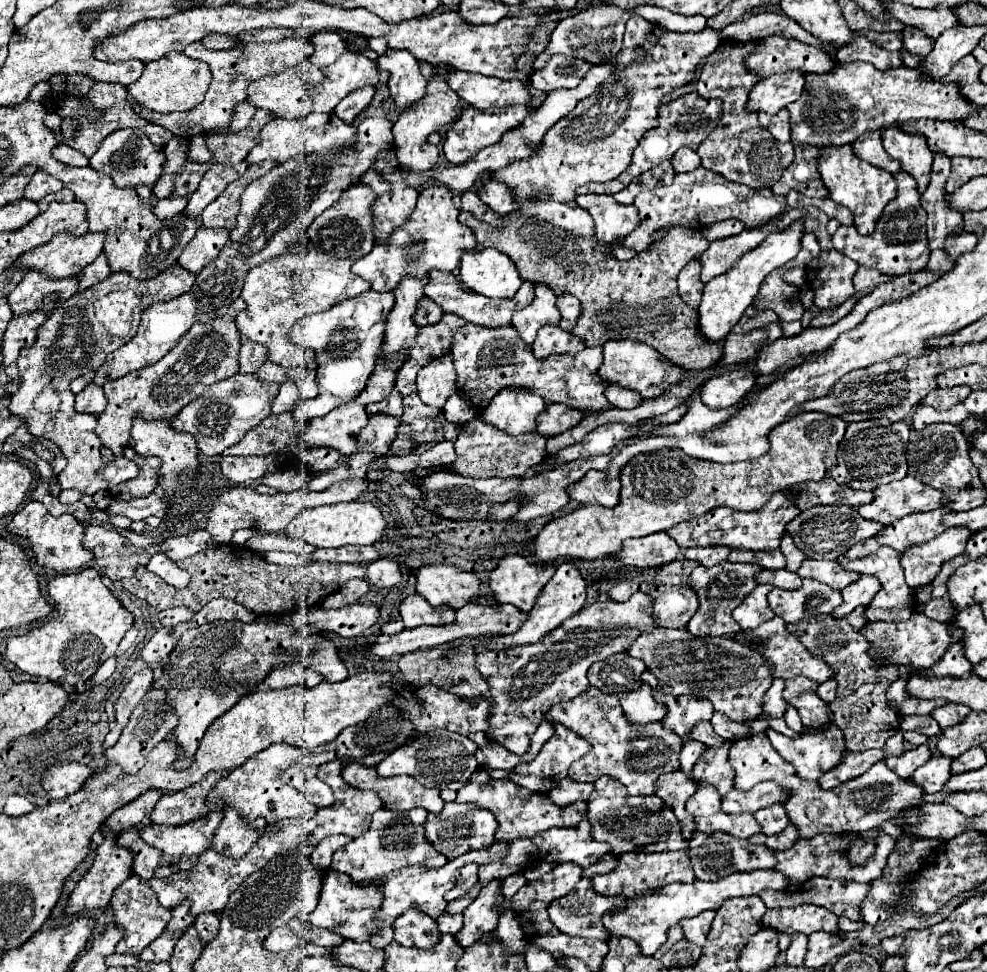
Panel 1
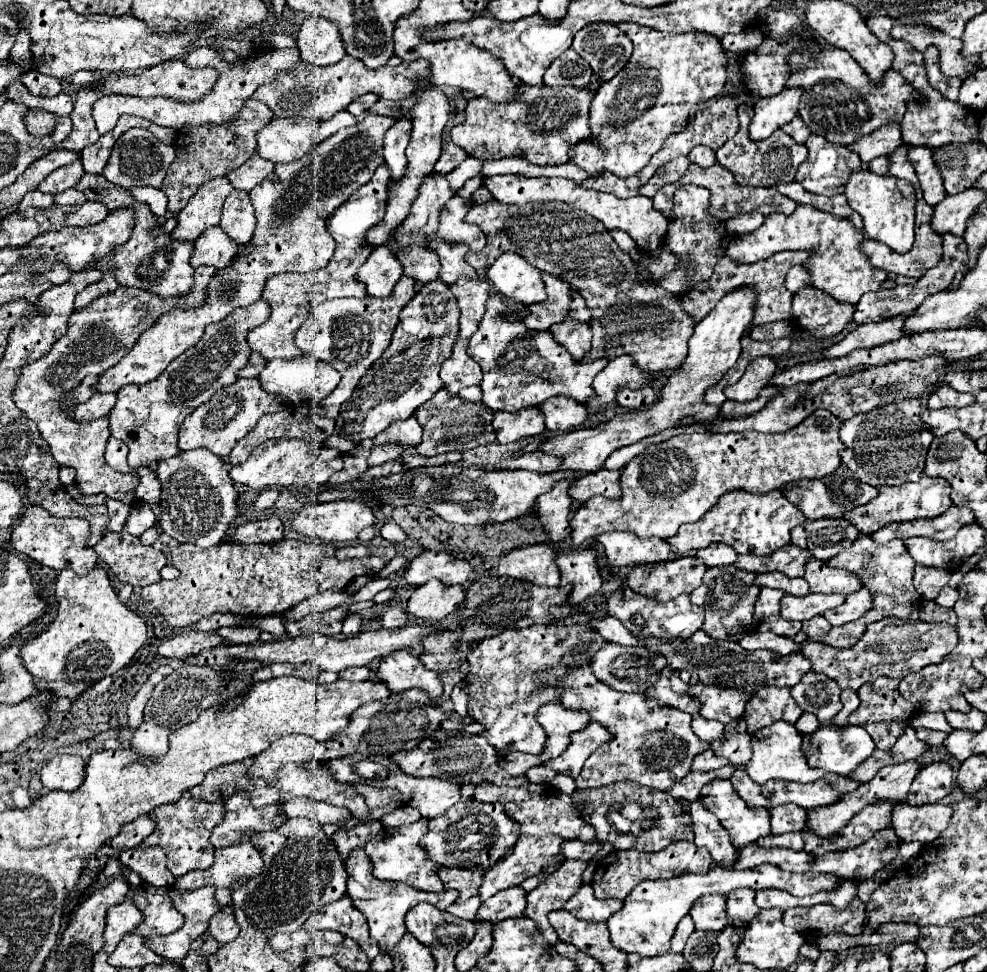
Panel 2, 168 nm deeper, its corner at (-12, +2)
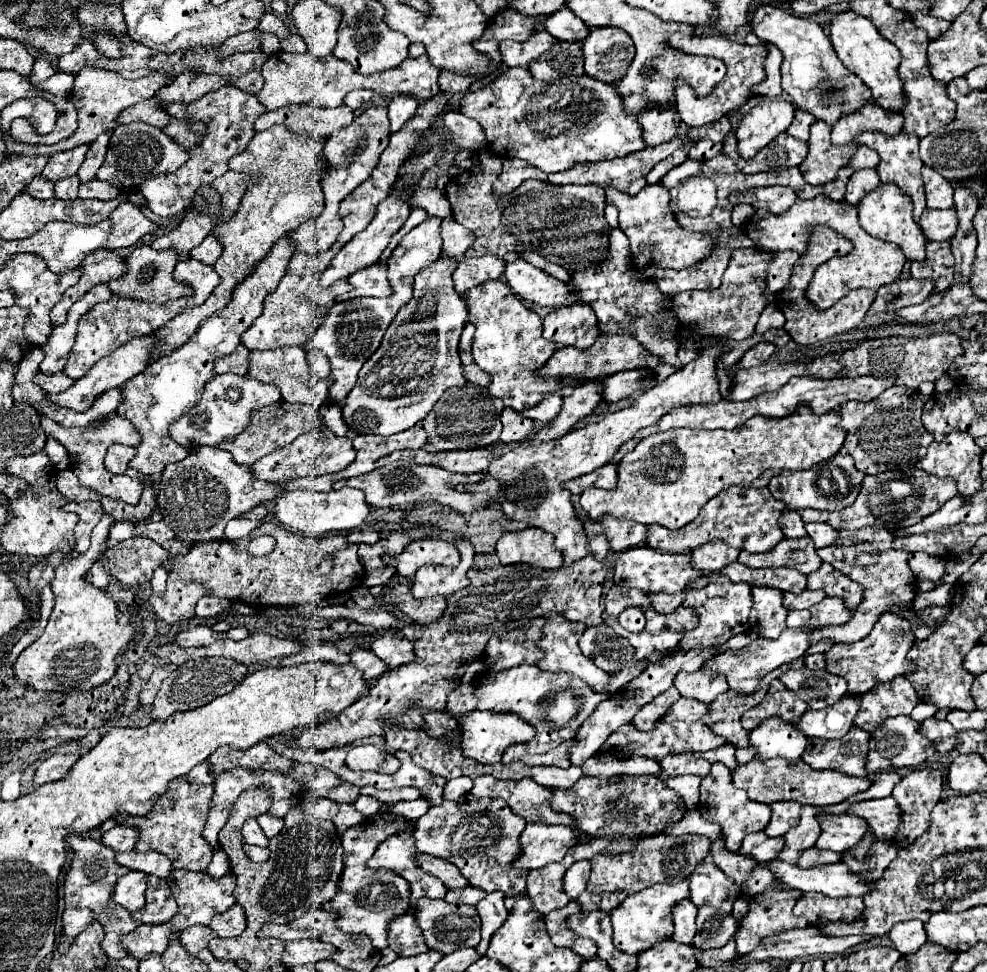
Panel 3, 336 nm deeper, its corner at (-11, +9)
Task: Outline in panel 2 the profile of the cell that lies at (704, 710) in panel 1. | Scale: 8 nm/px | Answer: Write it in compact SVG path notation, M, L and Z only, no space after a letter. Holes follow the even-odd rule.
M704 684L690 686L688 694L700 700L700 716L720 720L724 724L740 718L746 702L750 700L750 694L744 694L740 690L722 686L704 686Z

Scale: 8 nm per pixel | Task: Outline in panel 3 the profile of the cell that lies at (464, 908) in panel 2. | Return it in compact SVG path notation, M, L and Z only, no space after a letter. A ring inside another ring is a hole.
M465 887L465 889L455 889L455 891L447 891L445 895L445 901L447 903L469 903L469 905L475 905L479 899L483 899L485 893L481 889L475 889L475 887Z

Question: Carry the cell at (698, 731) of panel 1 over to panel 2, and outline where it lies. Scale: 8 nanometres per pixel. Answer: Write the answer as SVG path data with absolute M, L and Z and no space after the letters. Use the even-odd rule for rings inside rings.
M696 716L692 720L692 728L696 736L700 736L700 740L704 742L714 742L714 740L720 740L720 736L724 736L724 724L718 720L706 720Z

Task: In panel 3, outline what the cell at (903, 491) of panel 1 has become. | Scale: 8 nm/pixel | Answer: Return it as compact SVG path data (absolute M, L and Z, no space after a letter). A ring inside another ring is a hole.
M907 469L907 471L887 471L881 475L867 475L863 479L859 497L853 505L841 511L815 511L815 509L803 509L801 519L803 523L827 523L833 525L837 531L845 529L861 529L865 525L879 525L889 531L895 531L899 527L909 527L919 523L923 517L935 513L945 501L949 501L957 493L955 479L947 477L935 477L929 475L923 469Z

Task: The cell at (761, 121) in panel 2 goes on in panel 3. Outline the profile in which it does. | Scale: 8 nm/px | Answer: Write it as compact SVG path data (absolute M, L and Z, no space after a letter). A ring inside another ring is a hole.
M783 97L757 103L739 123L735 137L743 159L755 157L759 149L771 143L779 133L785 133L795 115L795 107Z

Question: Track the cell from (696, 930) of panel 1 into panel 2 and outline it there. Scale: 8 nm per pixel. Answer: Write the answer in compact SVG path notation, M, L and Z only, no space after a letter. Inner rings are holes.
M704 896L690 910L696 930L722 930L726 920L726 896Z

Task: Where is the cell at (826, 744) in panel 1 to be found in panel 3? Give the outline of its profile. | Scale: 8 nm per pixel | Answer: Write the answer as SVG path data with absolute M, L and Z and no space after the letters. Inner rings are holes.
M853 727L847 737L837 741L809 739L809 747L803 753L803 761L813 769L831 769L853 777L865 777L865 761L871 735L859 727Z

